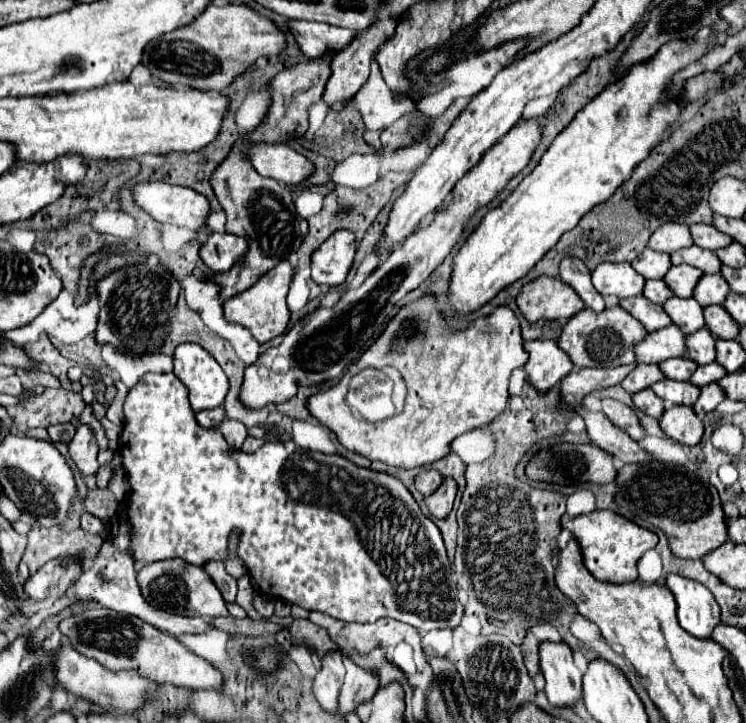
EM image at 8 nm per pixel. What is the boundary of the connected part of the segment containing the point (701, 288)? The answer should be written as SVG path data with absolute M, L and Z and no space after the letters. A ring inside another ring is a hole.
M714 273L714 275L702 275L700 277L692 297L702 307L706 307L706 305L722 305L726 295L728 295L728 291L730 291L730 287L724 281L724 277L720 273Z

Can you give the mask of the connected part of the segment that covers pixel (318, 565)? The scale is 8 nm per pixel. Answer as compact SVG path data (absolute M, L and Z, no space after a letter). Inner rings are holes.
M146 373L126 395L124 401L124 431L120 437L120 457L122 467L128 475L132 495L124 499L124 513L128 513L128 521L132 521L132 537L130 537L130 553L136 561L136 567L180 557L192 565L202 567L208 561L226 561L228 559L228 535L232 529L240 529L242 537L238 543L236 555L244 561L248 573L256 581L262 595L270 595L274 599L288 601L308 611L320 611L334 619L356 621L356 623L374 623L380 617L392 617L402 623L408 623L420 631L432 629L456 629L462 619L462 603L456 599L456 581L452 577L450 561L446 557L444 541L440 529L420 511L410 491L396 479L386 473L376 473L370 469L356 467L348 459L340 455L324 455L316 451L308 451L298 447L294 441L286 443L264 443L256 453L244 453L228 447L222 433L218 429L204 429L198 425L194 411L188 403L188 389L174 377L174 373Z

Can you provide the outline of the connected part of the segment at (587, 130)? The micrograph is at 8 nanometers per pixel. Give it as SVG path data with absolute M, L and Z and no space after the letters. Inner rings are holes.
M702 29L688 41L670 41L660 47L652 61L632 67L628 75L608 85L578 111L574 121L542 155L536 169L522 179L510 197L484 215L476 231L454 255L448 287L452 311L468 315L492 301L504 287L522 279L556 245L560 235L576 227L594 205L612 197L616 187L648 157L684 109L678 101L660 103L672 73L700 59L700 53L708 53L712 45L724 41L726 33L714 35L710 29Z

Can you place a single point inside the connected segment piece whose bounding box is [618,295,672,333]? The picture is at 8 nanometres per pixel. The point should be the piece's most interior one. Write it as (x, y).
(652, 316)

